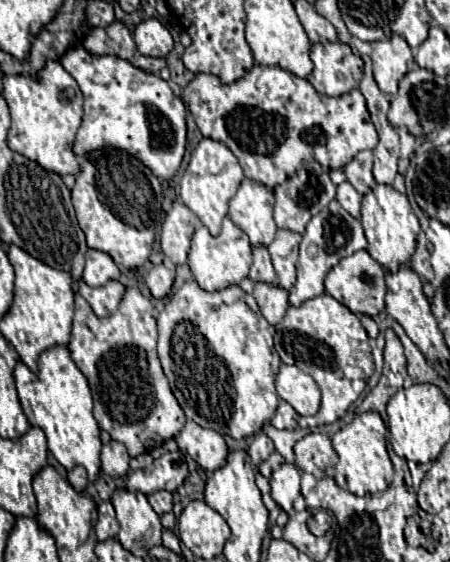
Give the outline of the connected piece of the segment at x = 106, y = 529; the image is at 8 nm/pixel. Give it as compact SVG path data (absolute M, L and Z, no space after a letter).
M109 500L99 504L99 520L95 524L95 532L97 532L97 540L115 538L119 532L115 510L113 510L113 504Z

